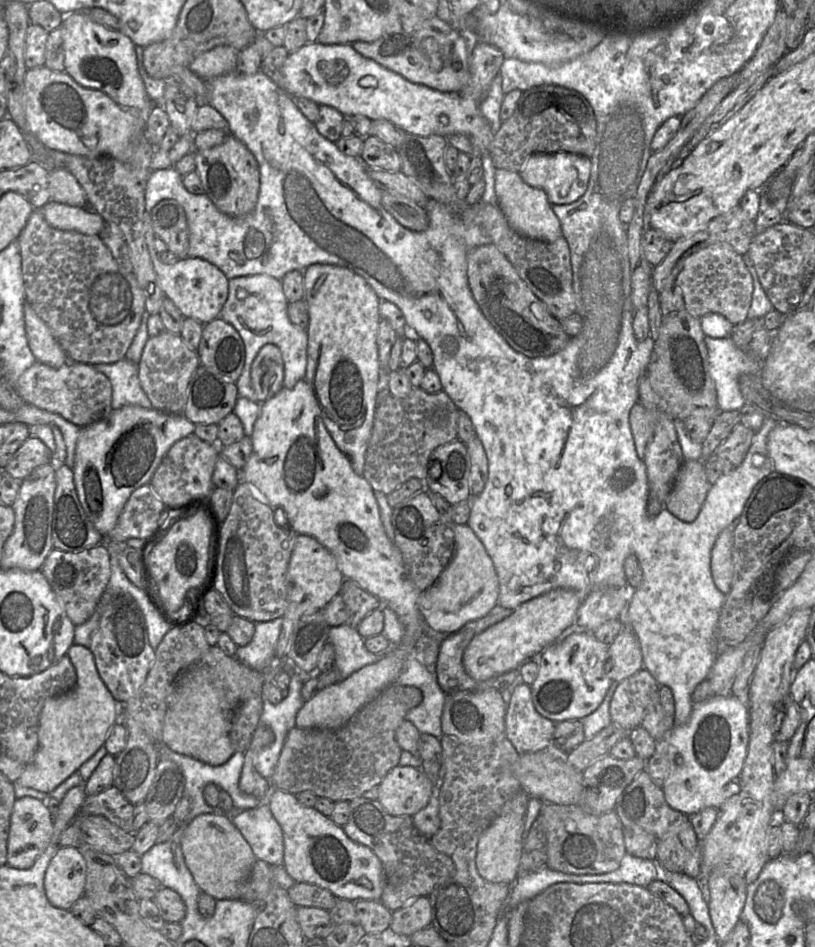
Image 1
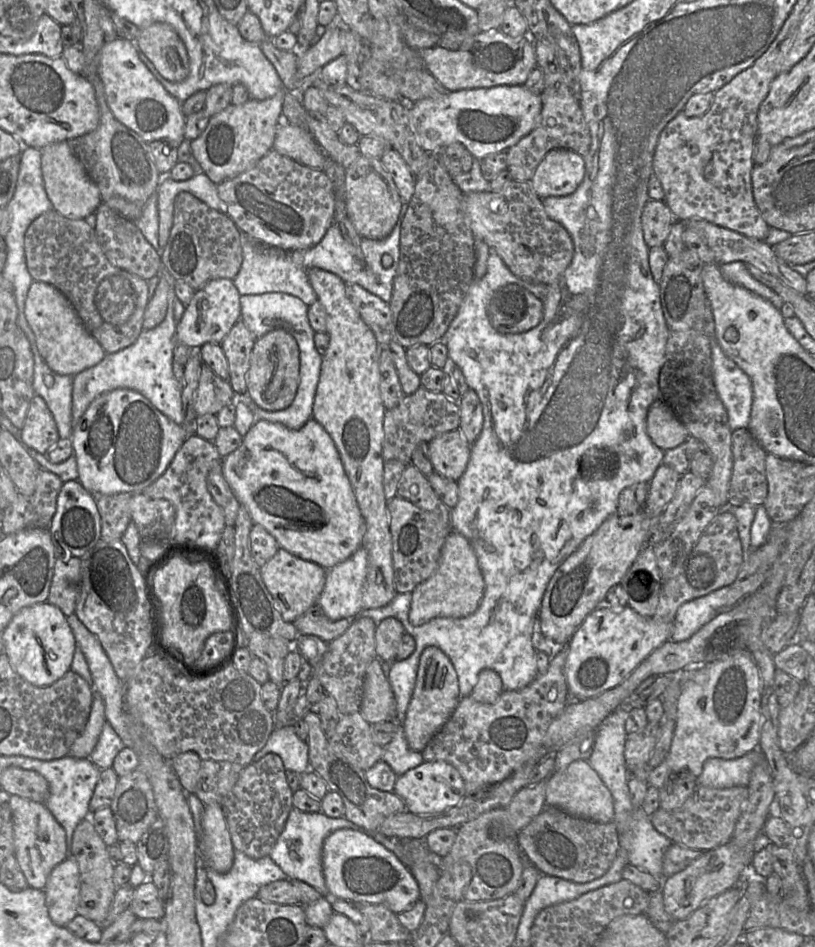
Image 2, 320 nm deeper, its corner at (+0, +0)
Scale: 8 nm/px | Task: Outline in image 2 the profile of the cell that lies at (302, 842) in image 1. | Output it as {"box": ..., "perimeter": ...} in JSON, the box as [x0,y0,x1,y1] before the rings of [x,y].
{"box":[322,829,420,914],"perimeter":[[[338,829],[326,837],[322,868],[330,898],[382,904],[395,914],[409,909],[420,899],[418,883],[408,868],[394,853],[359,830]]]}

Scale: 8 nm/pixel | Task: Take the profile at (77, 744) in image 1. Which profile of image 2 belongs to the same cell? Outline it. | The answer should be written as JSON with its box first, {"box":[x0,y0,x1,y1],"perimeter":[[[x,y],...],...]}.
{"box":[69,685,106,758],"perimeter":[[[91,685],[91,689],[93,699],[87,724],[69,751],[69,755],[76,758],[90,758],[106,722],[103,699],[96,691],[95,685]]]}

